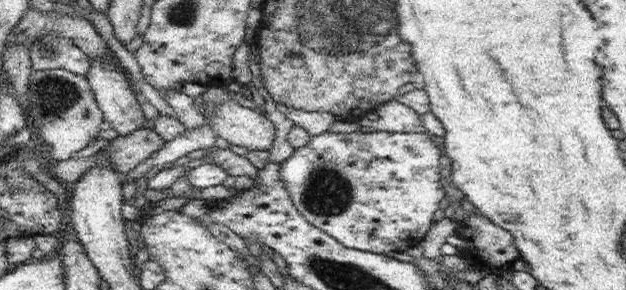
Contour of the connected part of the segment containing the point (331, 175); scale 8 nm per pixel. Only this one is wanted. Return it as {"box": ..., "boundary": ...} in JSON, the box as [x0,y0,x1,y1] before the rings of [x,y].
{"box":[279,130,445,255],"boundary":[[[328,130],[318,136],[311,137],[306,146],[296,148],[292,156],[282,161],[279,167],[281,179],[284,181],[293,205],[310,224],[327,232],[328,236],[338,240],[345,248],[387,255],[392,254],[392,252],[404,252],[411,247],[419,246],[432,226],[434,212],[439,209],[440,201],[445,197],[445,190],[441,183],[442,154],[442,148],[434,144],[428,132],[375,131],[363,133],[359,130],[352,133],[332,133]]]}

